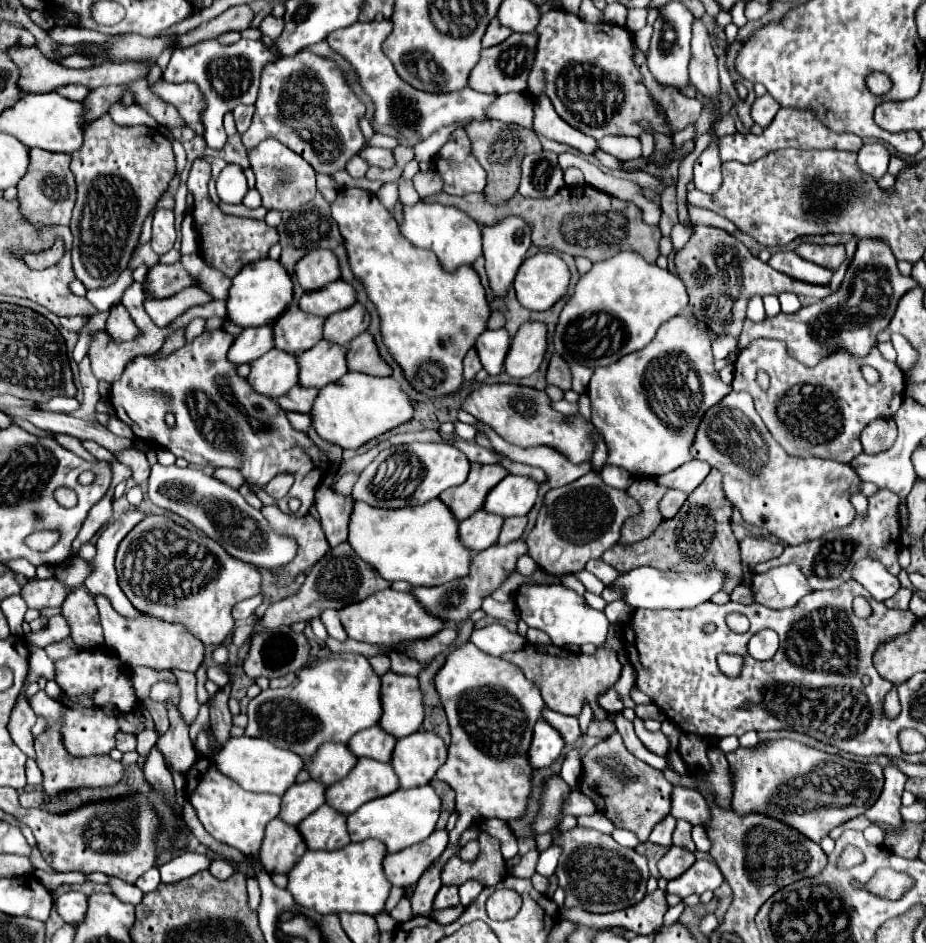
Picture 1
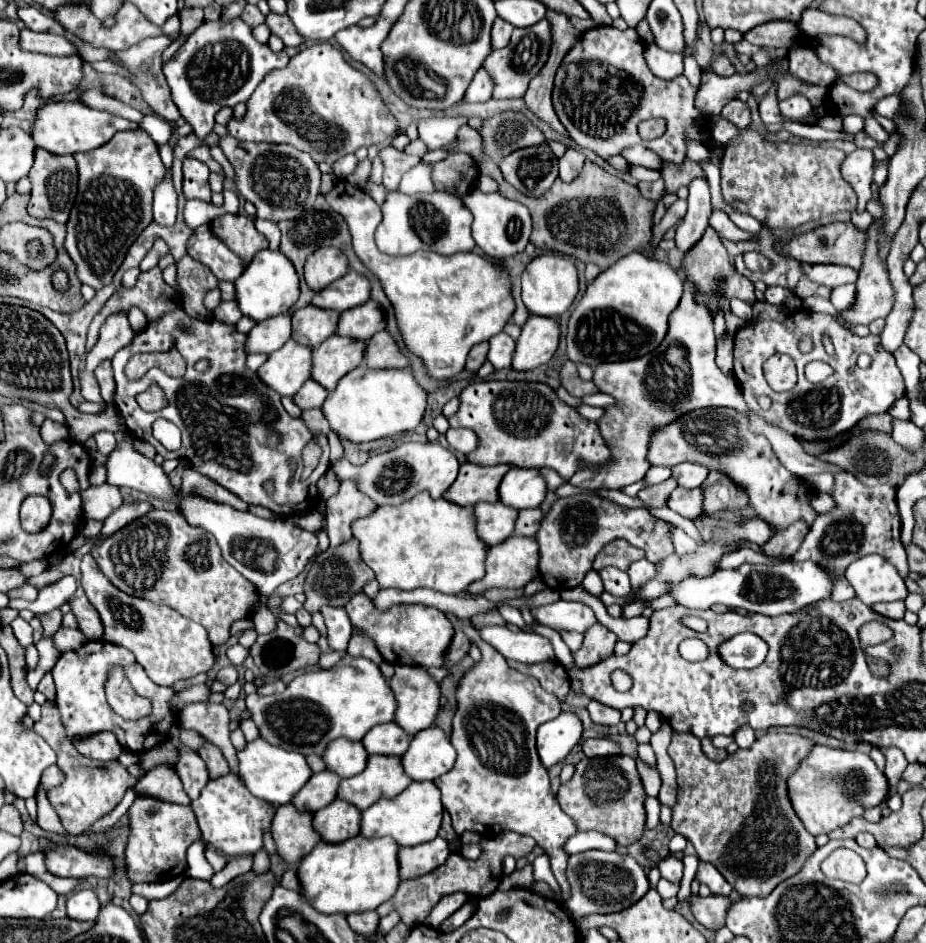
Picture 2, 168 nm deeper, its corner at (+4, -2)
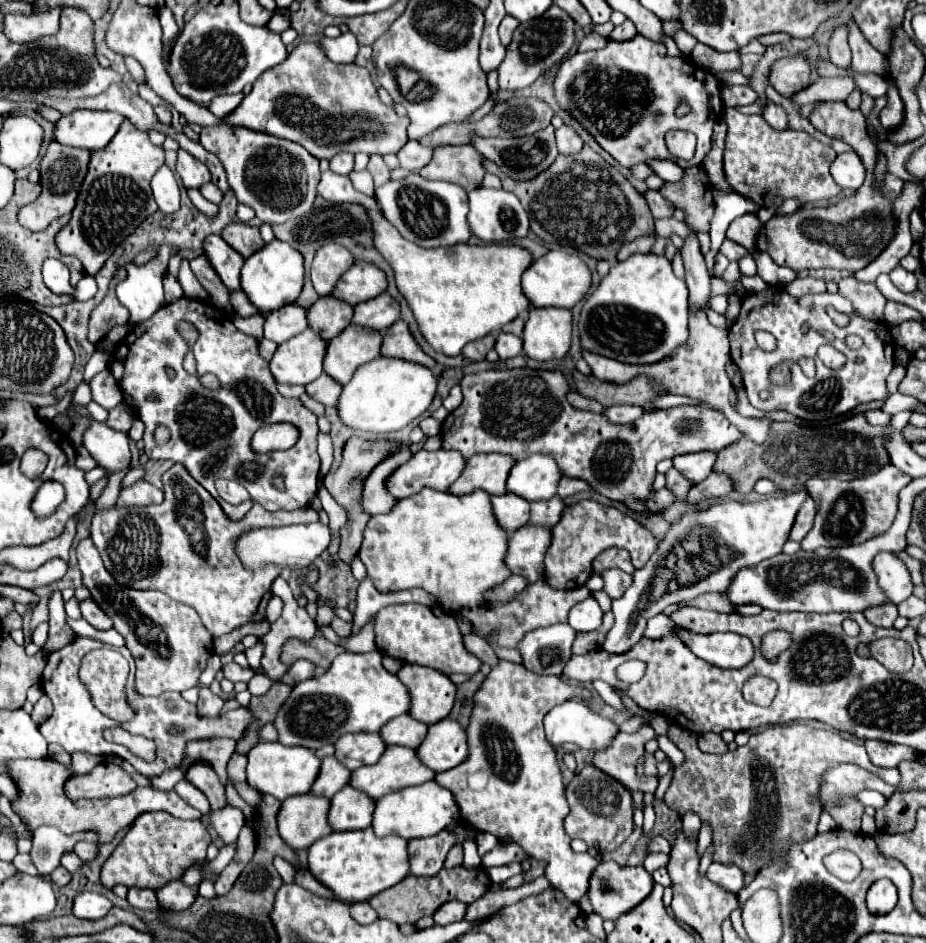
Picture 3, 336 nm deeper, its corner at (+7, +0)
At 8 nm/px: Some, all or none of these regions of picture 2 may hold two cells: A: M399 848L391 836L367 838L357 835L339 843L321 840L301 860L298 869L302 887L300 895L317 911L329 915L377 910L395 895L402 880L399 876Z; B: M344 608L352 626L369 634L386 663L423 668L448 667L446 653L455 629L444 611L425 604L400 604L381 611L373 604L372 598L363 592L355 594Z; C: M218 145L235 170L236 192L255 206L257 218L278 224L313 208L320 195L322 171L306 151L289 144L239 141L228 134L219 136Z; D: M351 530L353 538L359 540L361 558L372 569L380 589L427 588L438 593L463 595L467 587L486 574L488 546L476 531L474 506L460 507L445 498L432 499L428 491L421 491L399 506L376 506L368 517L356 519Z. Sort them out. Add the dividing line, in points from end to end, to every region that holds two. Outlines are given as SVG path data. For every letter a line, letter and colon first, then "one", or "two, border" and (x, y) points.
A: one
B: one
C: one
D: one

